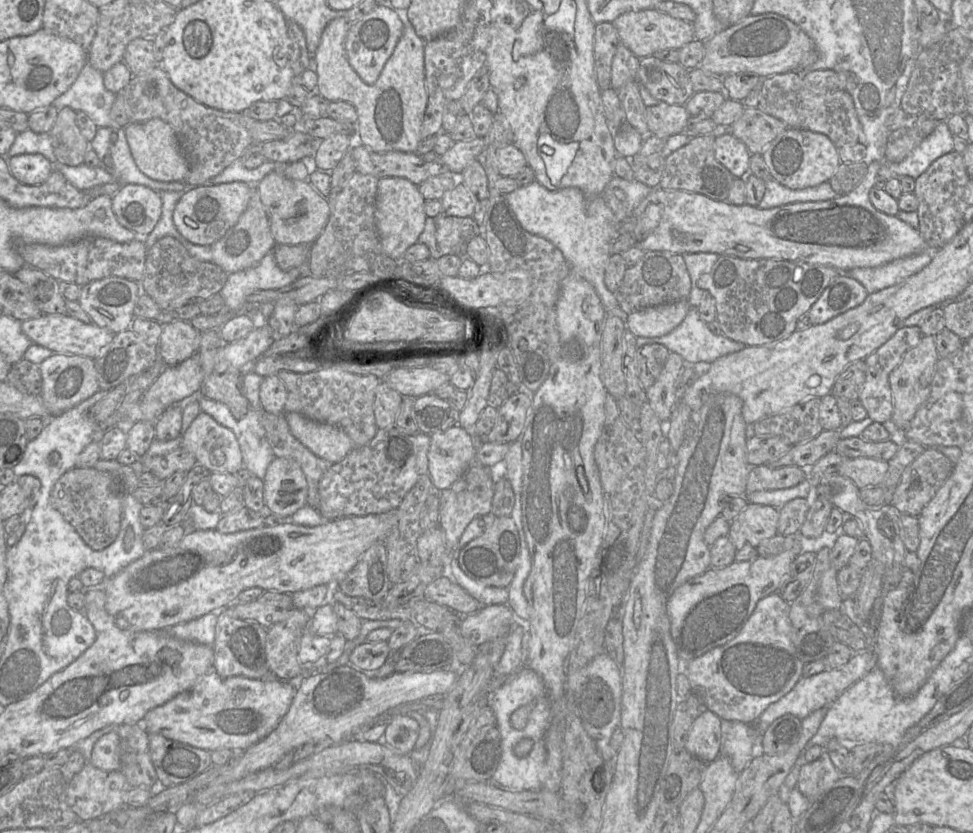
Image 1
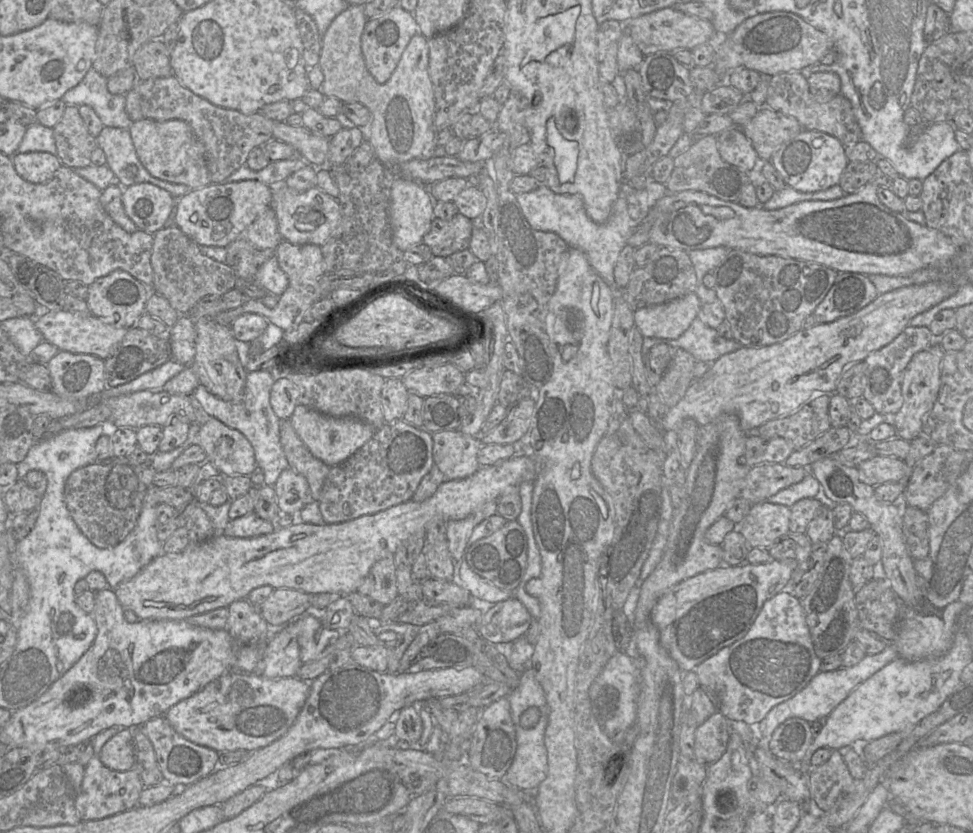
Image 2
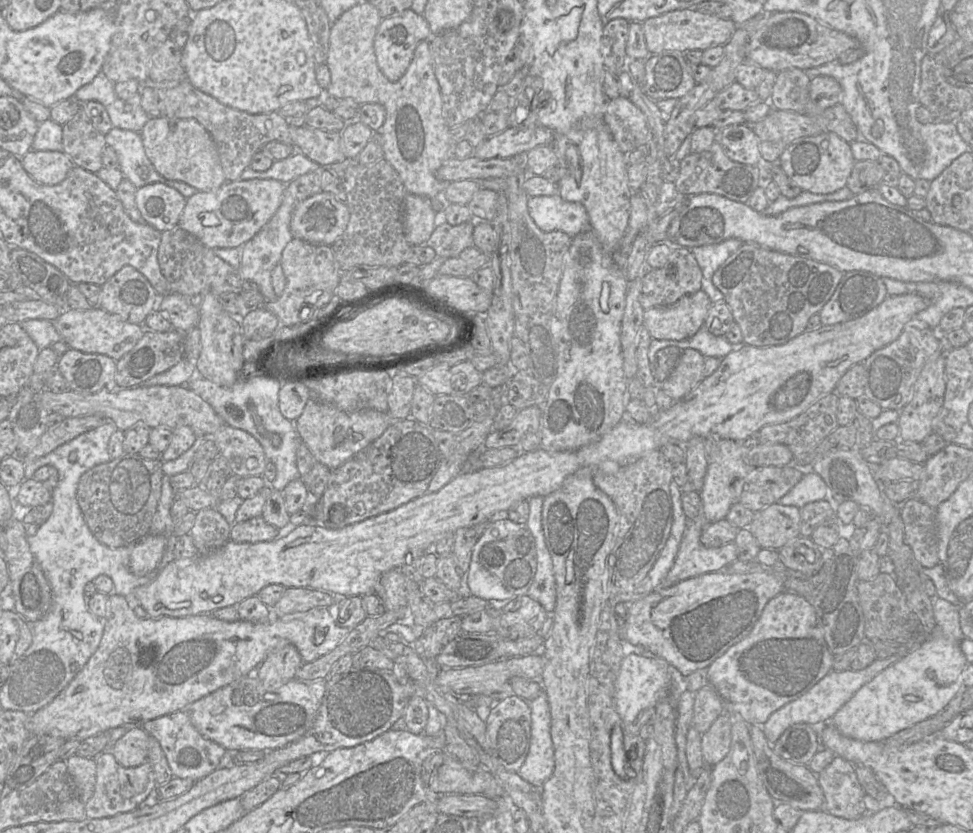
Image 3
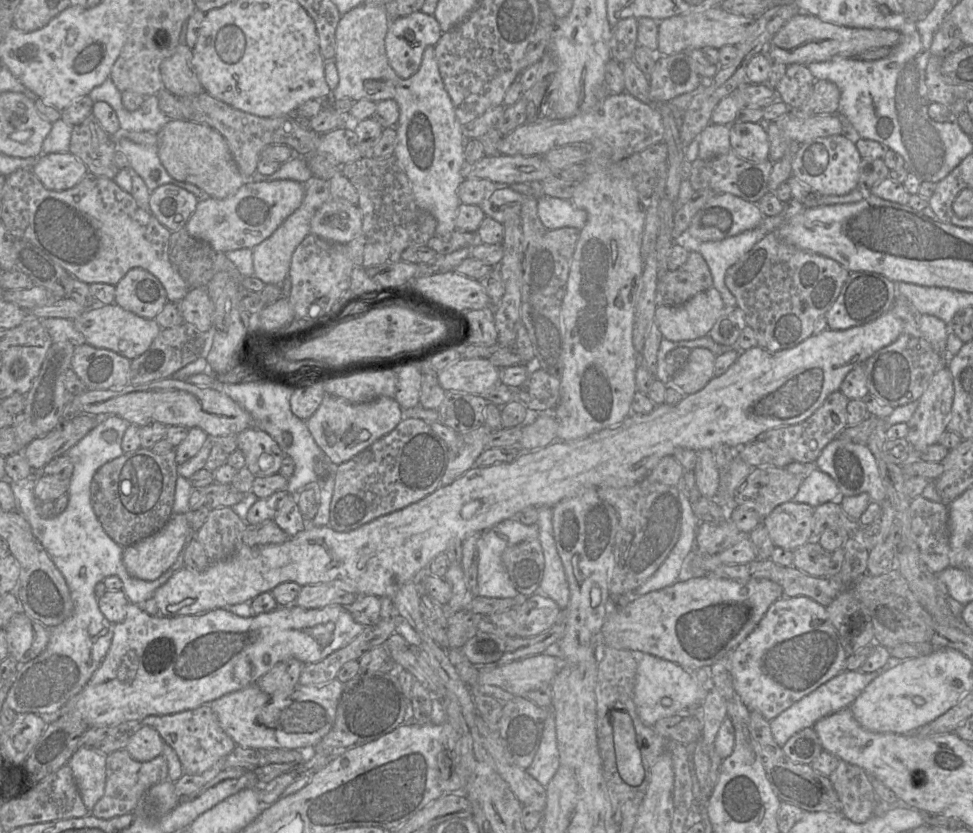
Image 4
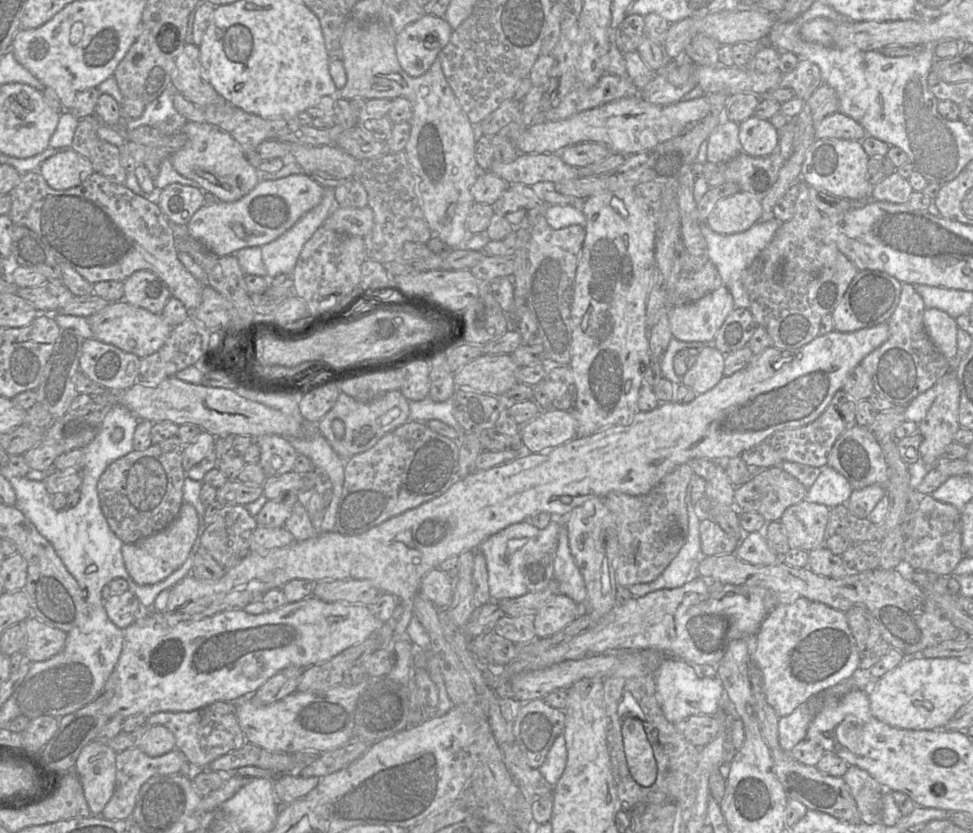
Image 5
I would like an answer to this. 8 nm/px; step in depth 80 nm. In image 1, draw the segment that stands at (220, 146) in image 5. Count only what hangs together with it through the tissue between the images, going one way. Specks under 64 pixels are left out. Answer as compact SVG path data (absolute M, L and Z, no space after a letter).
M153 118L130 124L124 130L133 159L141 172L153 180L162 182L185 181L189 171L188 161L170 124L162 119Z

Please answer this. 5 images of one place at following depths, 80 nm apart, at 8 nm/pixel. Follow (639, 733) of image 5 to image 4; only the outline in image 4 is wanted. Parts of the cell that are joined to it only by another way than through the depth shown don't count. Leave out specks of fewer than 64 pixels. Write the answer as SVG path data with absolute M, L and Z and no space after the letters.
M627 713L617 716L613 724L613 740L618 773L630 786L639 786L644 781L645 769L633 719Z

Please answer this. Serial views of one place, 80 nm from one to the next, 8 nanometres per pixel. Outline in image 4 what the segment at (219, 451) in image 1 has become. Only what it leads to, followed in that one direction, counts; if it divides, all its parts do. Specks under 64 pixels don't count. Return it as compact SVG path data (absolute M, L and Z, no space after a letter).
M249 427L236 435L236 441L244 455L245 467L255 477L279 473L285 453L269 434Z

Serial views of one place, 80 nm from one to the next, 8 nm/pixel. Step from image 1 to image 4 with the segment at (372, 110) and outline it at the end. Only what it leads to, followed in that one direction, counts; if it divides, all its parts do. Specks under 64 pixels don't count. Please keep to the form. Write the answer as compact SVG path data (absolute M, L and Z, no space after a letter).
M364 4L341 16L336 29L334 57L339 83L333 93L336 99L367 99L374 102L392 99L398 104L397 145L393 155L411 183L420 211L436 219L434 235L449 239L456 230L455 220L461 204L457 189L465 180L463 168L467 163L464 145L470 139L465 138L462 124L456 118L440 75L434 46L426 47L418 71L408 78L399 77L390 66L385 38L391 20L385 6Z

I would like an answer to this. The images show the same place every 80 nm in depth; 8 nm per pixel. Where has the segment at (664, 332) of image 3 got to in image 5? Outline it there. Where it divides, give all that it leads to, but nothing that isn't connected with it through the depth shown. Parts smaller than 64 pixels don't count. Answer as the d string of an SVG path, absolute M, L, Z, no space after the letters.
M722 286L696 302L669 307L672 336L684 342L713 342L727 316L734 310L733 297Z

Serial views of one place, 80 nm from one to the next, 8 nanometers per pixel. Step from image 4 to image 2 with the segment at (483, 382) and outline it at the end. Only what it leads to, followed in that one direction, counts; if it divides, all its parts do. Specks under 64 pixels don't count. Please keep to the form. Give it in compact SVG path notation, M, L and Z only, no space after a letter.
M452 364L425 366L401 378L409 393L426 398L433 395L452 395L465 382L465 373Z

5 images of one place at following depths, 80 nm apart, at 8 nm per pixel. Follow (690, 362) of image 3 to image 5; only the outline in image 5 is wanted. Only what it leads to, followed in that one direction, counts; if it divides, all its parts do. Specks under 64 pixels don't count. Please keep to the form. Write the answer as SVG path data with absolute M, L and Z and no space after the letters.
M714 344L699 350L695 364L681 377L681 383L697 395L711 390L724 377L725 354Z

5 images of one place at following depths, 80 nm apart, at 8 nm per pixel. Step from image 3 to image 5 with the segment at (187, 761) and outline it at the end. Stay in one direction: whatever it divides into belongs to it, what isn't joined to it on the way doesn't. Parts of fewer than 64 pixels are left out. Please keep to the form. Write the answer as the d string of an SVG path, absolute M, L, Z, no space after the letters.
M219 701L192 711L162 711L148 716L147 725L163 725L175 736L176 749L186 756L195 769L206 769L218 757L241 748L247 743L238 723L236 703Z

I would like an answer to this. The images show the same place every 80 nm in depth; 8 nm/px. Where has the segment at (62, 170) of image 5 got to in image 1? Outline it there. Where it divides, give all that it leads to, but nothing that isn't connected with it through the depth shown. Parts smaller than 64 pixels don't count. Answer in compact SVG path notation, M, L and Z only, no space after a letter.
M20 154L7 159L10 173L24 185L39 185L54 171L54 164L42 154Z

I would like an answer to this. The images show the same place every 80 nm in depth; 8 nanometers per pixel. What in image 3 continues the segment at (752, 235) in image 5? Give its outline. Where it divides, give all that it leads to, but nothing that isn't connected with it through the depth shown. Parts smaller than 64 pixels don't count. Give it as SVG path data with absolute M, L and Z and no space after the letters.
M728 239L718 244L688 248L696 258L702 273L702 287L713 303L726 303L724 295L712 283L716 270L738 249L744 242L739 239Z

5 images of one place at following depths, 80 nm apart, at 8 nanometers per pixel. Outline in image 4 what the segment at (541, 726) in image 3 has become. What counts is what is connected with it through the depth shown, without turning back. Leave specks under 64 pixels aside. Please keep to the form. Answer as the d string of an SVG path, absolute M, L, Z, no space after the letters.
M551 711L544 723L539 748L526 771L540 784L546 786L555 775L558 767L559 752L556 740L556 726Z

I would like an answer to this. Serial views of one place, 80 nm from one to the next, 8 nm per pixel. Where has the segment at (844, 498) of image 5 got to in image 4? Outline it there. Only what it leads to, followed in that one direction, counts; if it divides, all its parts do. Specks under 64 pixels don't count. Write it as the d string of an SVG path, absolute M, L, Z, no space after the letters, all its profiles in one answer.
M816 469L803 480L792 502L815 508L827 502L841 505L843 498L834 480L825 472Z

